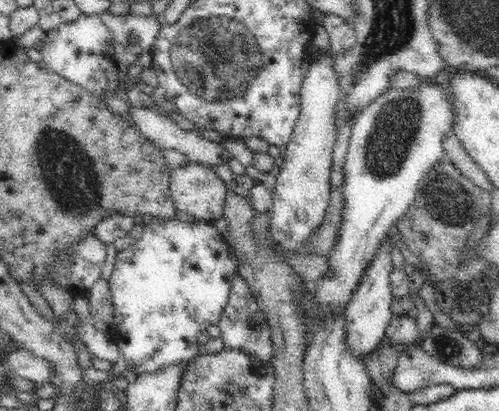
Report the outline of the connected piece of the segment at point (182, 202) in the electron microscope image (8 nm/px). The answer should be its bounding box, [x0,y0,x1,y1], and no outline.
[169,162,227,220]

